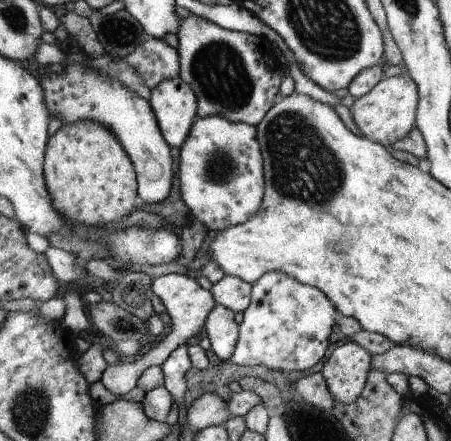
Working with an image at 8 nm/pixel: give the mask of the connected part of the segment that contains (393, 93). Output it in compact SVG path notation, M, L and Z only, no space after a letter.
M403 72L390 78L384 77L368 94L355 99L351 115L362 137L372 138L378 144L392 144L413 130L419 102L417 84L414 84L414 79L407 72Z

